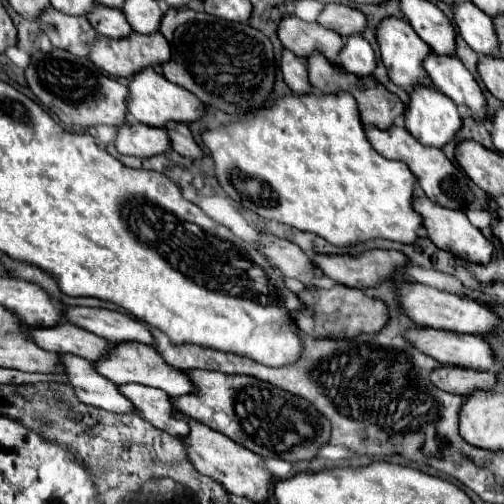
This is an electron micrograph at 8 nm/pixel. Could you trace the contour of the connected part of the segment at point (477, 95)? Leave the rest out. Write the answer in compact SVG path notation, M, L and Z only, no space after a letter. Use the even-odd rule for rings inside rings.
M431 51L423 59L423 67L441 93L451 97L457 105L469 105L473 119L483 119L485 97L473 75L465 69L457 55L437 55L435 51Z

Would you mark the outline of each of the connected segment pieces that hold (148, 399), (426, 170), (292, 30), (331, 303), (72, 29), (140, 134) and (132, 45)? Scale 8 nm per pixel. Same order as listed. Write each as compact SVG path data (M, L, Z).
M121 385L119 389L135 405L139 415L143 415L143 419L153 423L157 429L181 439L189 435L189 423L175 417L175 407L167 393L145 385Z
M393 125L393 127L389 127L389 129L377 129L377 127L365 129L365 135L367 135L369 143L375 147L377 153L381 153L381 155L387 157L387 159L403 161L403 163L409 167L409 171L415 175L415 179L417 179L419 187L423 189L423 193L425 193L431 201L435 201L435 203L439 203L439 205L443 205L443 207L461 209L461 211L465 211L467 207L475 205L477 199L475 199L475 195L473 195L473 191L471 191L471 187L469 187L469 177L467 177L461 169L453 167L453 163L443 155L441 149L421 145L421 143L415 141L415 137L411 137L411 133L407 133L407 129L401 127L401 125Z
M295 15L281 17L277 25L277 37L285 49L299 57L309 57L309 53L321 51L331 63L337 61L339 49L343 49L343 39L339 33L321 27L319 23L307 23Z
M333 285L331 289L305 287L297 297L303 301L303 309L293 313L293 321L301 333L309 337L353 337L363 331L373 333L383 327L383 321L387 321L385 303L367 297L361 289L345 285Z
M53 7L43 9L37 23L41 31L51 39L53 47L59 49L67 49L69 45L87 45L97 37L85 17L65 15Z
M127 119L123 125L117 127L115 149L121 155L135 155L135 157L153 157L165 153L169 149L167 131L161 127L149 127L137 121Z
M133 31L129 37L123 37L123 39L109 39L99 35L89 45L89 61L97 65L101 71L109 75L119 75L119 77L131 77L143 67L159 67L163 61L169 61L169 55L171 55L171 47L167 39L161 35L161 31L153 31L149 35Z

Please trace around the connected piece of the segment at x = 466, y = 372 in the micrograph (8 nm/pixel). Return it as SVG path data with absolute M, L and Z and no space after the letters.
M451 365L451 367L437 367L431 371L429 375L431 383L447 393L453 395L469 395L475 389L491 389L497 385L497 375L491 371L483 371L483 369L469 369L469 367L459 367L459 365Z

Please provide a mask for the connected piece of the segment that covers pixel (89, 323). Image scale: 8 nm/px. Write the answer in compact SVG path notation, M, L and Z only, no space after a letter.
M67 307L65 319L77 327L83 327L111 343L145 343L155 347L155 339L145 323L111 309L91 309L91 307Z

